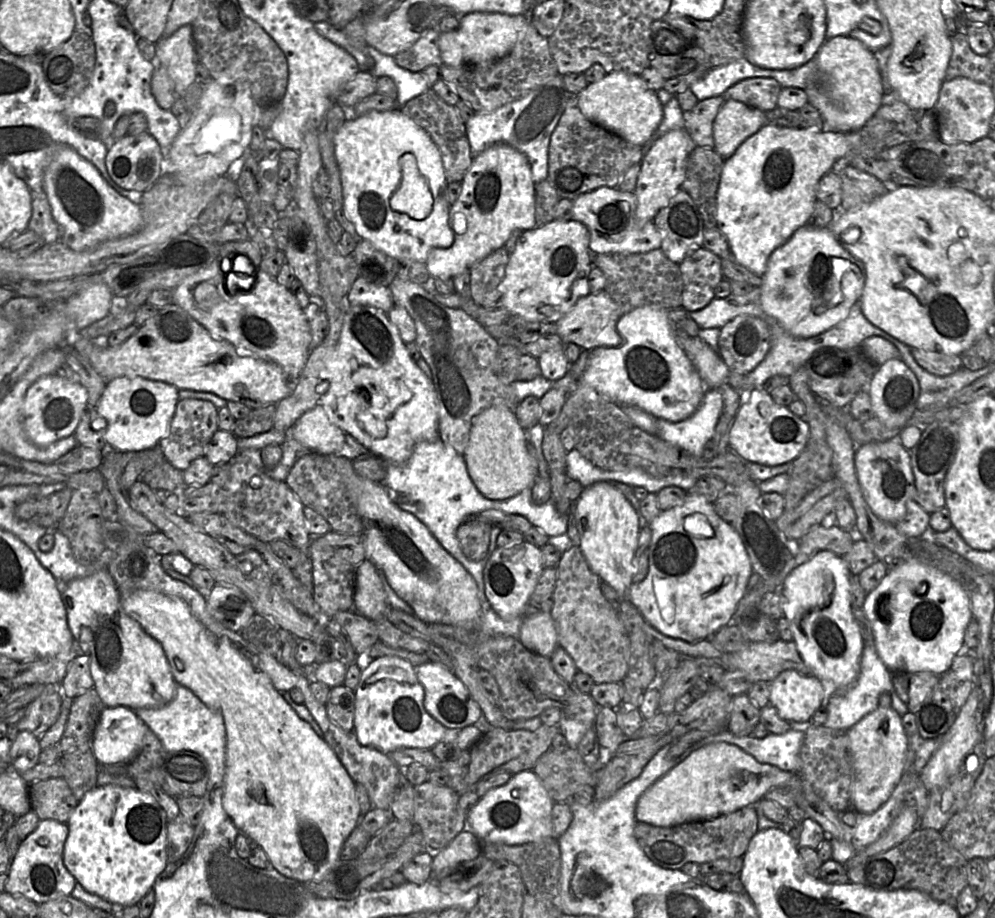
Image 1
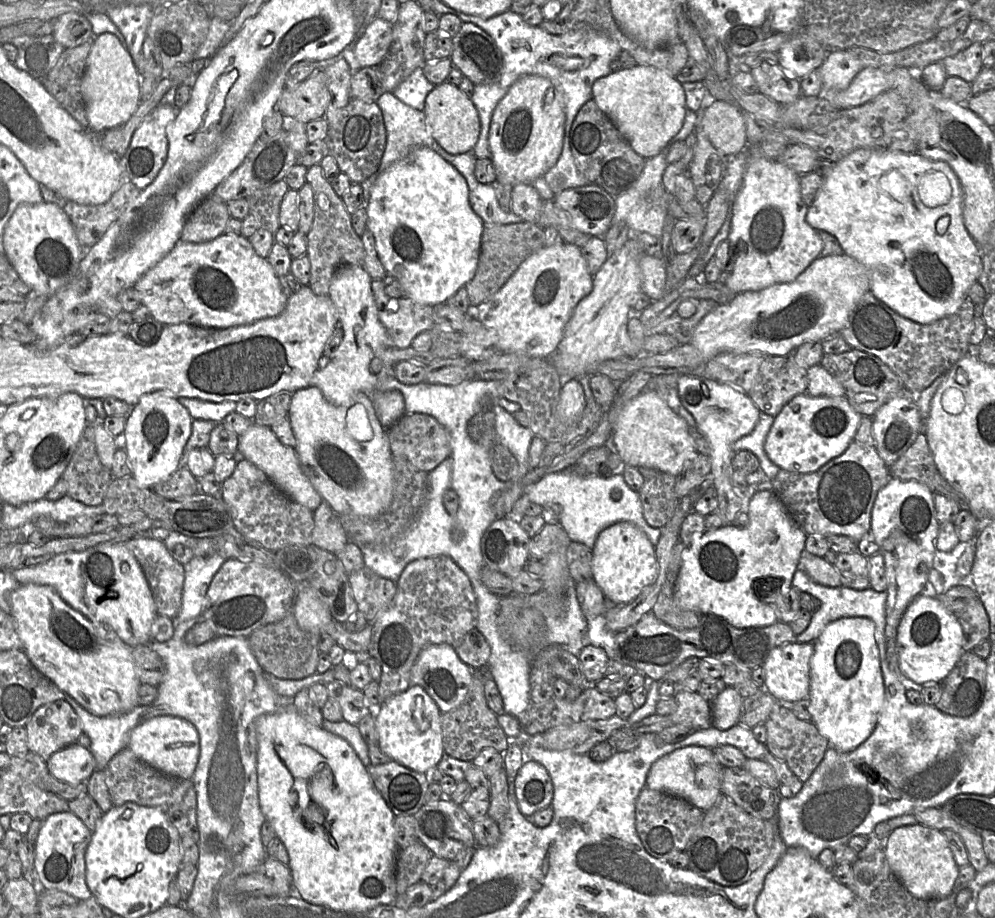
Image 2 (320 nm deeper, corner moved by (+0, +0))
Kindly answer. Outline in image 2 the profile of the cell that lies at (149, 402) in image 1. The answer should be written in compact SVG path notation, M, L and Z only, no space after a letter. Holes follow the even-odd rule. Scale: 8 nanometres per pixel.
M162 392L141 396L131 407L126 419L124 449L128 456L131 477L140 488L151 489L180 468L185 445L191 435L193 419L176 398Z

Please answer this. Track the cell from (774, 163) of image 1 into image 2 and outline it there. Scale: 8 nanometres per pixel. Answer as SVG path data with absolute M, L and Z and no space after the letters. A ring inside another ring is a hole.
M758 158L746 167L742 186L732 202L731 228L727 238L734 251L734 268L724 283L735 294L791 282L820 257L823 242L818 231L806 221L808 206L802 199L799 180L798 174L776 160Z

